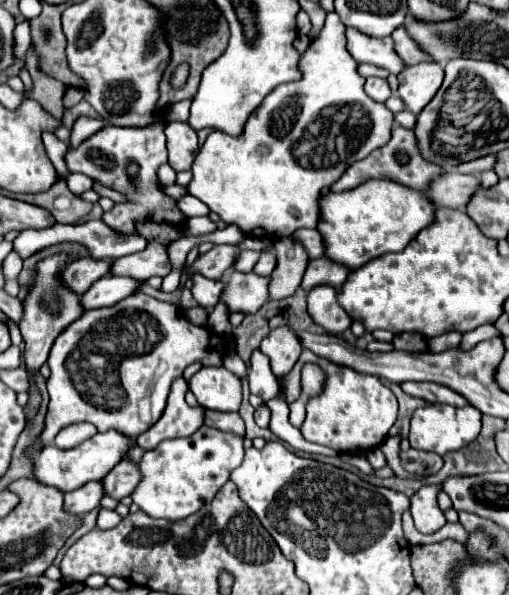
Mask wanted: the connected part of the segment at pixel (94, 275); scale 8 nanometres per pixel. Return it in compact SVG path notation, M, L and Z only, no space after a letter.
M91 256L79 258L63 270L63 282L77 294L85 294L93 282L109 274L109 266L109 260L95 260Z

